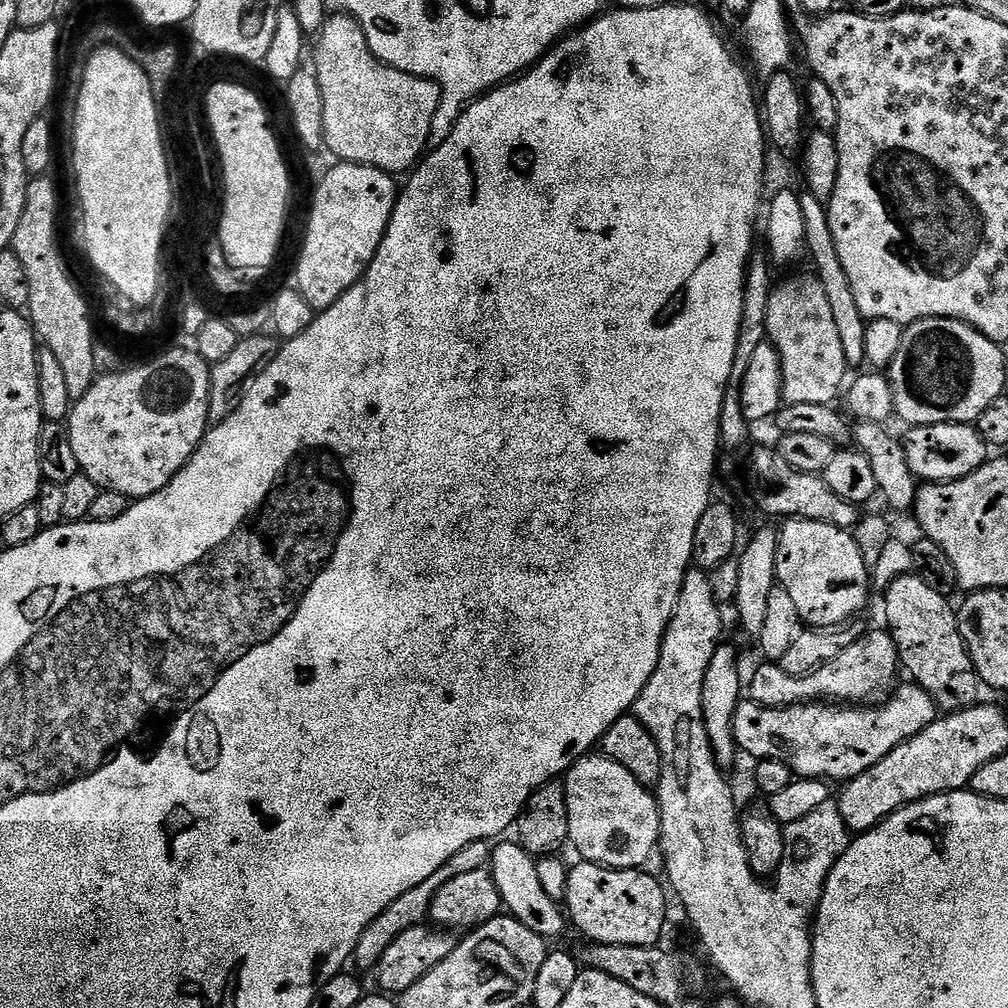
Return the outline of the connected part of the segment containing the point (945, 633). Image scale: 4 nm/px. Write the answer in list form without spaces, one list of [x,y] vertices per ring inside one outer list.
[[[915,574],[900,576],[883,596],[884,616],[888,619],[887,627],[896,643],[903,671],[909,672],[912,675],[909,677],[930,693],[941,713],[965,712],[977,704],[981,699],[982,681],[964,645],[957,609],[948,605],[949,597],[926,586]]]

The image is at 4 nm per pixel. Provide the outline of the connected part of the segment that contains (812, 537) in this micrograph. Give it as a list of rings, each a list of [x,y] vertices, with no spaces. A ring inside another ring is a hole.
[[[788,518],[779,529],[776,578],[790,594],[805,625],[812,630],[831,630],[849,623],[868,604],[870,569],[862,562],[851,531],[813,520]]]

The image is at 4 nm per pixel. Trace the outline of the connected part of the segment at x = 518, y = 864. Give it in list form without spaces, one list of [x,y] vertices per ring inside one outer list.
[[[504,838],[493,847],[490,871],[494,878],[494,886],[498,886],[500,902],[507,915],[522,922],[522,926],[534,930],[534,934],[544,937],[545,941],[552,942],[555,936],[563,934],[566,916],[561,905],[552,900],[550,894],[546,894],[546,890],[542,890],[536,861],[537,857],[528,853],[515,839]]]

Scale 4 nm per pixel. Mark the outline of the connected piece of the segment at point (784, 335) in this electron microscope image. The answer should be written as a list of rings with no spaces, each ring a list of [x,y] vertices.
[[[816,274],[792,276],[773,287],[770,311],[766,313],[766,340],[778,350],[784,404],[832,404],[840,387],[842,392],[849,376],[848,352],[840,337],[840,324],[841,321],[830,310],[826,290]]]

